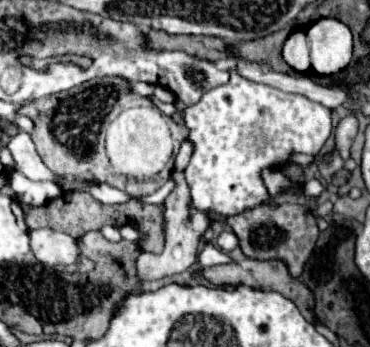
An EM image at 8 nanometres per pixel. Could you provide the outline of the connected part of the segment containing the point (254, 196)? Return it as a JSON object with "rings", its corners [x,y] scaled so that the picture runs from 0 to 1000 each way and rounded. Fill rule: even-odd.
{"rings":[[[638,190],[622,196],[622,231],[578,259],[557,265],[530,300],[503,305],[492,323],[492,352],[508,369],[508,403],[524,415],[514,473],[503,478],[503,524],[514,536],[514,588],[546,611],[562,634],[584,617],[632,622],[654,605],[686,599],[730,576],[730,559],[708,524],[708,490],[719,484],[768,484],[781,455],[800,438],[854,450],[886,392],[897,386],[892,311],[832,288],[811,271],[778,271],[719,242],[665,231],[643,213]]]}

